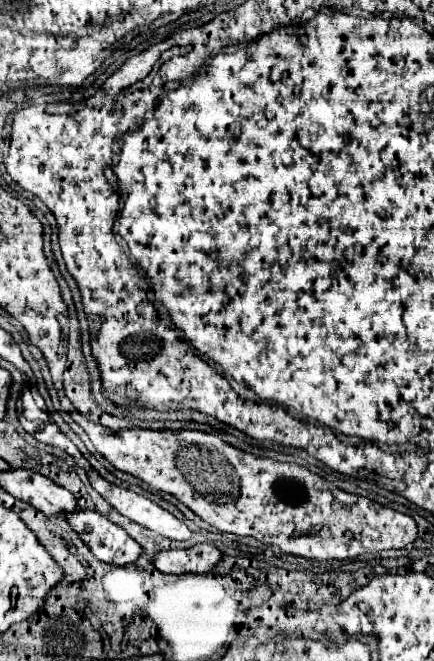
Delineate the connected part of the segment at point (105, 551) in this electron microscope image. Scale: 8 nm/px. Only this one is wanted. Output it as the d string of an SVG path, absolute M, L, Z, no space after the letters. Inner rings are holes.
M74 511L66 515L74 531L80 533L80 539L90 547L94 557L112 565L136 563L144 555L144 549L116 523L108 521L96 511Z

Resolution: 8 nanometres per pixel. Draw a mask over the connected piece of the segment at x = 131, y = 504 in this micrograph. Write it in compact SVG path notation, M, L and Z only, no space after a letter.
M64 437L64 451L68 451L68 453L76 459L76 463L78 463L80 467L86 469L88 479L90 479L90 485L94 487L94 491L98 491L98 493L100 493L100 495L102 495L102 497L104 497L104 499L106 499L116 511L120 511L124 517L128 517L128 519L132 519L132 521L144 525L144 527L150 529L150 531L156 531L156 533L164 535L164 537L168 537L168 539L174 539L174 541L188 541L188 539L192 537L192 531L186 527L186 523L182 523L180 519L176 519L176 517L174 517L172 513L168 513L166 509L158 507L154 501L142 497L142 495L138 495L138 493L134 493L134 491L130 491L130 489L116 487L116 485L112 485L110 481L106 481L104 477L100 477L98 471L96 471L96 469L84 459L84 455L76 449L76 445L74 445L70 439L66 439L66 437Z

